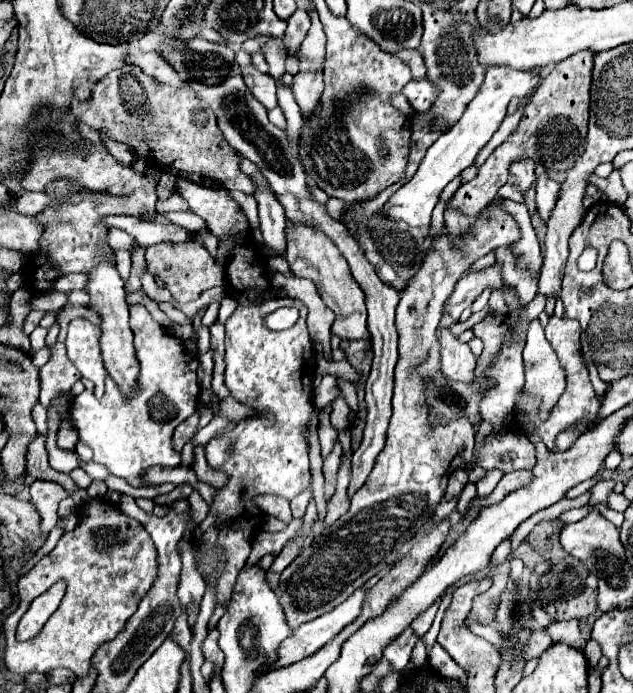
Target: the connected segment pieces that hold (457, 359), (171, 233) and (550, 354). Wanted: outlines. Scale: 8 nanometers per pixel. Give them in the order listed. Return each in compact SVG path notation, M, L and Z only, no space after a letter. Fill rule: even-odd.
M447 326L439 332L439 344L441 344L441 370L447 378L457 382L471 382L475 376L477 360L469 348L469 344L461 342Z
M109 216L107 222L115 228L129 232L141 246L151 246L157 242L183 242L189 238L189 232L175 224L153 224L141 222L135 216Z
M539 320L529 324L523 362L527 378L525 392L539 398L539 416L541 420L547 420L565 390L565 370L561 368L555 350L547 342Z

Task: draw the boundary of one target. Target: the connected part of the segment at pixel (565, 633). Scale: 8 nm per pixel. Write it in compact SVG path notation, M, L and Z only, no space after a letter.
M577 620L551 624L551 626L547 628L547 632L549 632L549 636L551 636L553 640L565 640L569 646L573 646L573 648L577 648L577 650L581 650L581 652L583 652L583 648L585 648L585 638L583 638L581 632L579 632Z

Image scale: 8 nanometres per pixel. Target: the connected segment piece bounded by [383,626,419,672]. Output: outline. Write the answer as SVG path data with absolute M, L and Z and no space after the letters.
M411 626L405 628L405 632L401 632L391 644L385 646L385 652L383 656L389 660L389 664L397 670L397 672L403 672L403 668L407 666L409 658L411 658L411 650L413 646L417 644L419 636L413 632Z

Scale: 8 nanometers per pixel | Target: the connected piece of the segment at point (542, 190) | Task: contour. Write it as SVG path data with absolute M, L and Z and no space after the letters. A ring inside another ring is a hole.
M537 164L535 174L537 174L537 182L535 182L535 188L537 188L537 210L539 210L539 216L543 220L549 220L549 212L553 210L553 204L557 202L557 188L561 188L561 186L547 176L543 164Z

